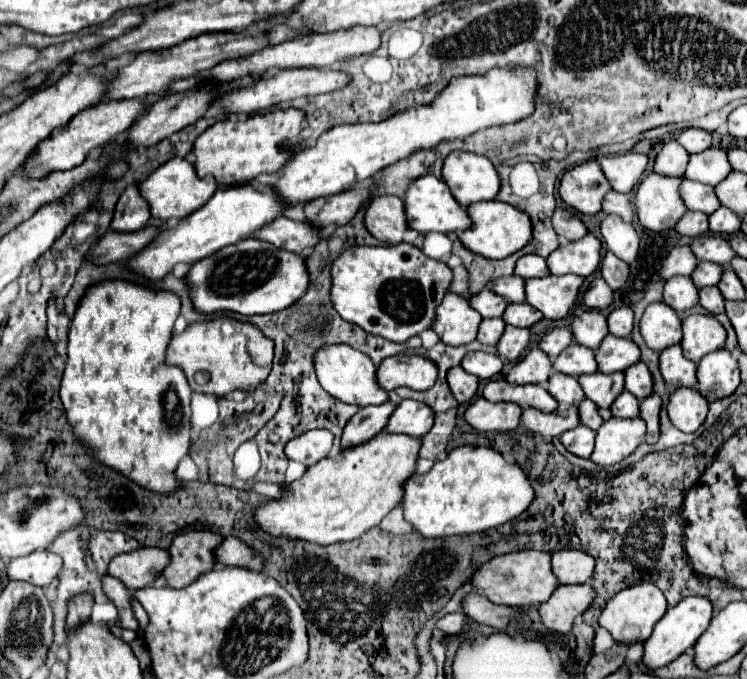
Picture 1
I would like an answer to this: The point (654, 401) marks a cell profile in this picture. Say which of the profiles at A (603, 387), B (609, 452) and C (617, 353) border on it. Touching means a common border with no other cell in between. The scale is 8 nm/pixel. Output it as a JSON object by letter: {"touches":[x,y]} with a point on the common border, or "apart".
{"A":"apart","B":{"touches":[645,427]},"C":"apart"}

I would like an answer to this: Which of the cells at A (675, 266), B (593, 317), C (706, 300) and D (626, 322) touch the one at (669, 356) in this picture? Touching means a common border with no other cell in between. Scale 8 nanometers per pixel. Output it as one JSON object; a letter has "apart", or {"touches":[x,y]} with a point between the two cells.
{"A":"apart","B":"apart","C":"apart","D":"apart"}

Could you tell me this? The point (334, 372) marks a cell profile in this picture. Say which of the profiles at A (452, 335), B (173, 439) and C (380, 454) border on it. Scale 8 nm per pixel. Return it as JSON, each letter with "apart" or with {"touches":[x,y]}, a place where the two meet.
{"A":"apart","B":"apart","C":"apart"}

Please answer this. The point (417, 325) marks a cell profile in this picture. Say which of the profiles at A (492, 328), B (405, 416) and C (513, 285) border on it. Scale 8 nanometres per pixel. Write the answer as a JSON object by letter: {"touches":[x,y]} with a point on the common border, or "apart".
{"A":"apart","B":"apart","C":"apart"}

